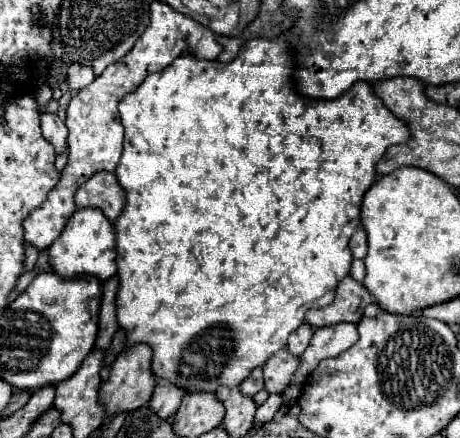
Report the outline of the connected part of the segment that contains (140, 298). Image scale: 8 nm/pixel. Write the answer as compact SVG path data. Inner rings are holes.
M285 32L277 34L275 38L253 38L249 42L245 42L239 50L239 54L235 56L233 62L229 64L223 64L219 60L199 60L195 54L183 54L179 58L173 60L173 64L163 70L163 72L155 72L155 74L149 74L143 84L131 92L129 96L125 96L121 102L119 102L119 114L121 114L121 124L125 128L125 148L123 148L123 156L115 168L115 176L119 180L119 184L125 188L127 192L127 202L125 202L125 208L119 216L119 220L115 220L115 228L117 228L117 276L119 276L119 292L117 292L117 320L119 320L119 326L123 326L129 334L129 340L127 344L135 344L135 342L147 342L151 348L153 348L153 372L157 378L167 378L171 380L173 384L189 390L189 392L215 392L219 386L239 386L249 374L253 368L265 364L269 360L269 356L273 356L275 352L283 350L285 344L287 344L287 336L299 328L305 320L305 312L309 308L321 308L321 306L327 306L331 304L331 300L335 298L335 290L337 286L341 284L341 280L345 276L349 276L349 270L351 270L351 262L353 262L353 254L351 254L351 248L349 248L349 238L361 228L361 202L363 202L363 194L371 188L371 184L377 180L377 172L375 172L375 166L377 162L383 158L383 152L393 146L393 144L405 144L411 140L411 130L407 126L407 122L395 118L395 114L387 112L387 108L383 108L383 102L375 95L372 85L365 81L358 81L352 87L351 90L347 90L345 94L341 94L339 98L335 100L327 100L327 98L307 98L303 94L299 94L297 86L295 86L295 74L297 72L297 58L295 58L295 52L293 52L293 46L287 38Z

